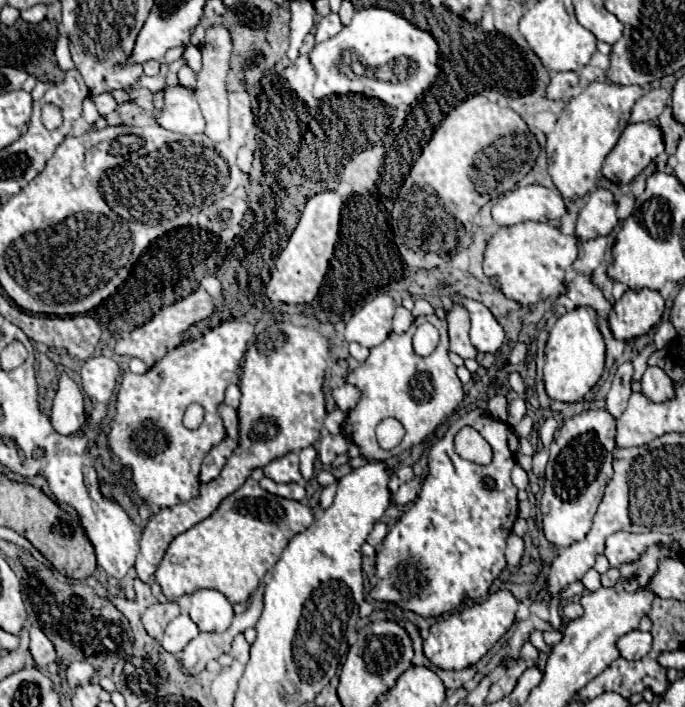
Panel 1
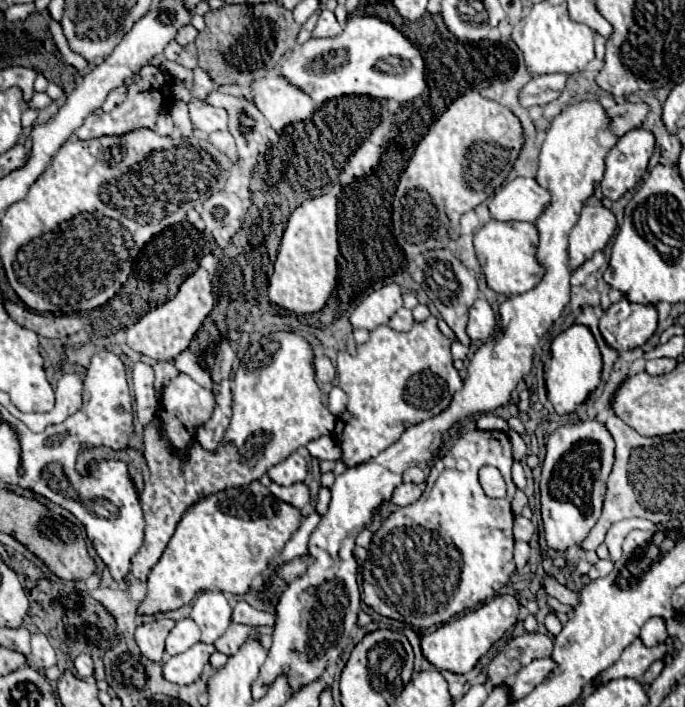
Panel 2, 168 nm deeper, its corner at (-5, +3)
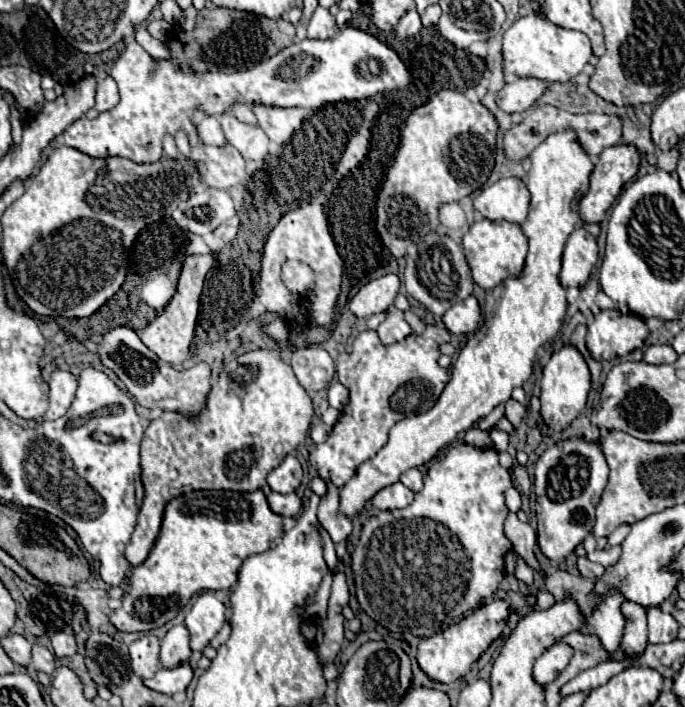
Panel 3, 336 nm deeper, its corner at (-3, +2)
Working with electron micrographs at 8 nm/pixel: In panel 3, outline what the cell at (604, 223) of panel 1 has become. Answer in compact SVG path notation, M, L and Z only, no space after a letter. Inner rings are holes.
M575 229L563 251L563 265L559 273L559 281L563 287L583 287L593 271L593 265L599 259L599 247L595 237L585 229Z

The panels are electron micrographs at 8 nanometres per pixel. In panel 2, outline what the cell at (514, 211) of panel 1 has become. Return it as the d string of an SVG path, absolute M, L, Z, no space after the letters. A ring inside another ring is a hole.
M515 178L501 186L489 204L491 218L495 220L521 220L535 222L551 204L547 188L539 186L533 178Z

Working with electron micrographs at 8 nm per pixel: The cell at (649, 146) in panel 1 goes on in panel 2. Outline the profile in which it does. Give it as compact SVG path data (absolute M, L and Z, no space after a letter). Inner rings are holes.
M633 128L619 138L605 158L605 176L601 190L605 196L617 200L631 190L647 170L649 158L655 150L655 136L645 128Z

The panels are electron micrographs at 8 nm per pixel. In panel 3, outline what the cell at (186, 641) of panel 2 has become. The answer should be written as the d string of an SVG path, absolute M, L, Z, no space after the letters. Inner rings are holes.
M185 625L171 627L167 635L161 641L159 659L165 669L179 667L187 663L191 657L191 647L189 647L189 633Z

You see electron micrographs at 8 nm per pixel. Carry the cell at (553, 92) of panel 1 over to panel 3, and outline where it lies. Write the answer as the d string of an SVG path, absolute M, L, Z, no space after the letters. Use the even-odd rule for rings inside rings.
M515 79L497 93L497 105L505 113L521 113L529 109L543 95L543 91L545 83L539 79Z

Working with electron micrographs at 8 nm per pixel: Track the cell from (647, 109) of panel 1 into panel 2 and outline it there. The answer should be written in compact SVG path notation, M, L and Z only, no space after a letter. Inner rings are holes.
M627 102L623 106L613 106L609 110L609 116L613 120L613 132L617 136L623 136L625 132L639 128L645 122L645 116L649 114L649 104L645 102Z

